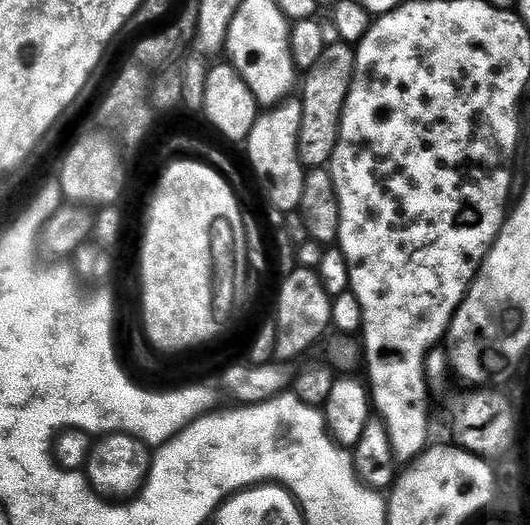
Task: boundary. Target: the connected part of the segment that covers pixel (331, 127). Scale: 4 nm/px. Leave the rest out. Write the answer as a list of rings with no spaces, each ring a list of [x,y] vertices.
[[[332,43],[323,50],[320,61],[305,72],[306,84],[302,87],[302,120],[298,138],[298,156],[303,167],[326,167],[338,144],[342,132],[342,114],[348,101],[348,89],[354,76],[355,48],[348,43]]]

